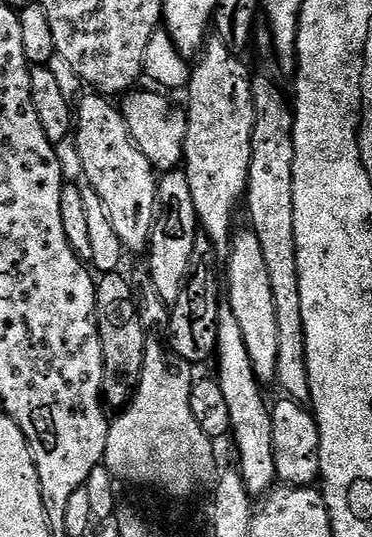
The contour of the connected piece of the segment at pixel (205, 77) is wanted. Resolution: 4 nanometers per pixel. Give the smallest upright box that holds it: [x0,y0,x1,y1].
[183,38,257,253]

